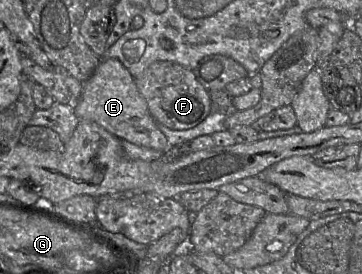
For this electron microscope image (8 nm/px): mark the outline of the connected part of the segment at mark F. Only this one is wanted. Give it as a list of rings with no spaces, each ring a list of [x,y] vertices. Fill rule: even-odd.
[[[156,61],[134,78],[140,94],[146,100],[149,113],[157,123],[172,130],[187,130],[198,125],[211,113],[208,91],[196,79],[193,71],[170,61]]]

